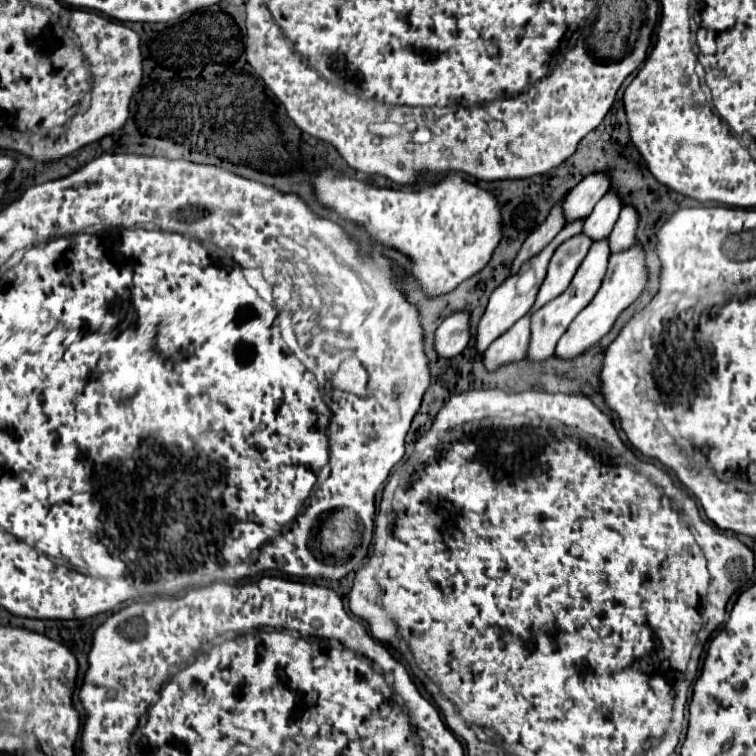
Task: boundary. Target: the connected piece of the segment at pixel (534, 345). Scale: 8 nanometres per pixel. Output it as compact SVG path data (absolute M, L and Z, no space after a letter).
M607 239L593 243L591 249L589 249L589 253L587 253L587 257L581 263L581 267L577 269L577 273L575 273L569 289L563 295L559 295L557 299L549 301L543 309L539 309L537 313L531 315L531 339L529 339L529 349L527 349L527 357L525 357L527 361L531 361L531 363L543 363L545 359L549 359L553 355L555 345L557 345L559 337L567 331L569 323L595 297L595 293L597 293L597 289L599 289L599 285L603 281L603 275L607 271L607 263L609 263L609 245L607 245Z

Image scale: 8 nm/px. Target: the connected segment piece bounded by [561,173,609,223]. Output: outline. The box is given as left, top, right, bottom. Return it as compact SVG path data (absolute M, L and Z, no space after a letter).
M603 173L587 175L577 187L573 187L567 193L567 197L561 203L565 223L585 219L593 211L595 203L607 193L607 189L609 189L609 179Z

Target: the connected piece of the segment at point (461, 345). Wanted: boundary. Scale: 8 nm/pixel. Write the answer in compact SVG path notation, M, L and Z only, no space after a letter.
M453 313L435 331L435 353L439 359L459 355L469 343L469 313Z

